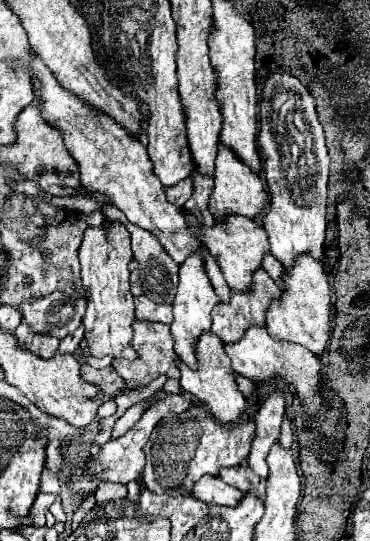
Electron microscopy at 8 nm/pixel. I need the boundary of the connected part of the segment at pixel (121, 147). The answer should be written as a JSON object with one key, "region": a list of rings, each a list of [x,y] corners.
{"region":[[[32,52],[28,60],[28,72],[32,80],[40,82],[40,90],[36,92],[40,114],[62,134],[70,156],[78,164],[82,188],[90,194],[104,196],[110,204],[126,214],[128,222],[156,234],[176,264],[182,264],[188,254],[198,250],[200,240],[186,230],[186,220],[180,212],[182,208],[176,208],[166,200],[164,186],[152,172],[152,162],[146,154],[146,148],[136,138],[128,136],[128,132],[120,128],[110,116],[100,114],[100,110],[92,110],[92,106],[76,98],[76,94],[64,90],[48,66],[44,66],[44,62],[40,62],[40,58],[36,58]]]}

